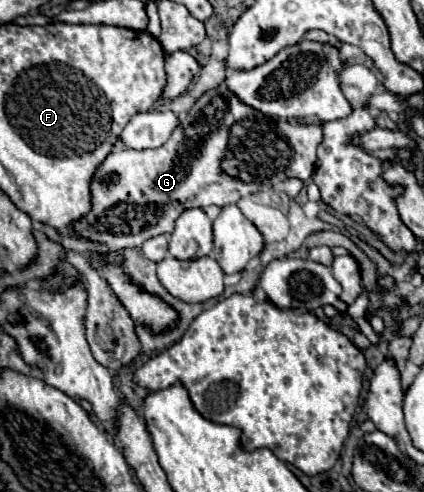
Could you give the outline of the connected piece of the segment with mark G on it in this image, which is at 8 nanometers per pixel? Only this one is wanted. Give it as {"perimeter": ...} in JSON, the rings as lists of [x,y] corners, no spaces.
{"perimeter":[[[218,85],[216,89],[206,91],[192,107],[188,117],[182,121],[180,127],[174,129],[166,145],[158,149],[124,149],[118,153],[110,153],[104,163],[96,169],[90,181],[90,211],[72,223],[72,233],[80,241],[100,243],[106,247],[102,253],[106,257],[106,265],[100,269],[102,277],[108,281],[112,291],[118,295],[122,305],[130,311],[132,319],[152,333],[164,333],[178,321],[178,311],[162,301],[158,295],[144,291],[140,285],[132,283],[132,279],[122,271],[124,251],[130,247],[138,247],[150,237],[172,233],[174,221],[178,213],[186,207],[208,207],[218,205],[226,207],[238,203],[238,199],[258,193],[262,187],[282,183],[286,177],[296,177],[300,181],[310,179],[316,169],[316,147],[322,143],[322,129],[318,125],[294,125],[292,129],[280,129],[278,123],[270,117],[262,117],[262,113],[254,113],[248,105],[242,105],[238,97],[234,97],[226,85]]]}

